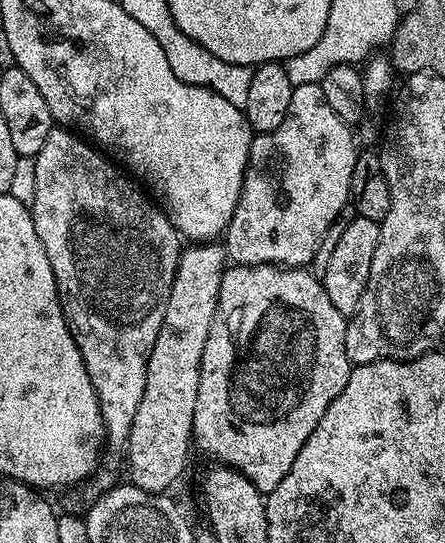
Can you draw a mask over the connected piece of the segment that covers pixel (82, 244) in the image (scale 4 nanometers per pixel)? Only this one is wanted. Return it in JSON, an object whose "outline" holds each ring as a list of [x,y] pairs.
{"outline":[[[53,129],[47,136],[47,140],[43,140],[43,148],[39,148],[37,157],[33,159],[33,162],[35,194],[31,203],[31,213],[33,215],[33,223],[35,224],[35,232],[39,232],[39,240],[43,240],[43,252],[47,252],[47,260],[51,260],[51,268],[55,272],[55,284],[61,297],[61,307],[65,313],[65,323],[68,324],[71,336],[79,348],[79,356],[83,356],[83,364],[87,368],[87,376],[91,376],[91,384],[95,388],[97,399],[101,402],[101,415],[105,421],[105,434],[108,445],[110,447],[112,445],[124,447],[129,441],[131,424],[135,420],[135,412],[139,408],[139,400],[143,400],[143,384],[147,376],[147,360],[151,356],[151,348],[155,348],[155,336],[159,336],[159,328],[163,328],[163,312],[167,312],[167,296],[171,296],[171,284],[175,280],[175,272],[181,259],[183,242],[160,205],[156,201],[150,200],[147,197],[146,191],[140,185],[130,181],[100,149],[94,148],[84,137],[78,136],[72,129]]]}

